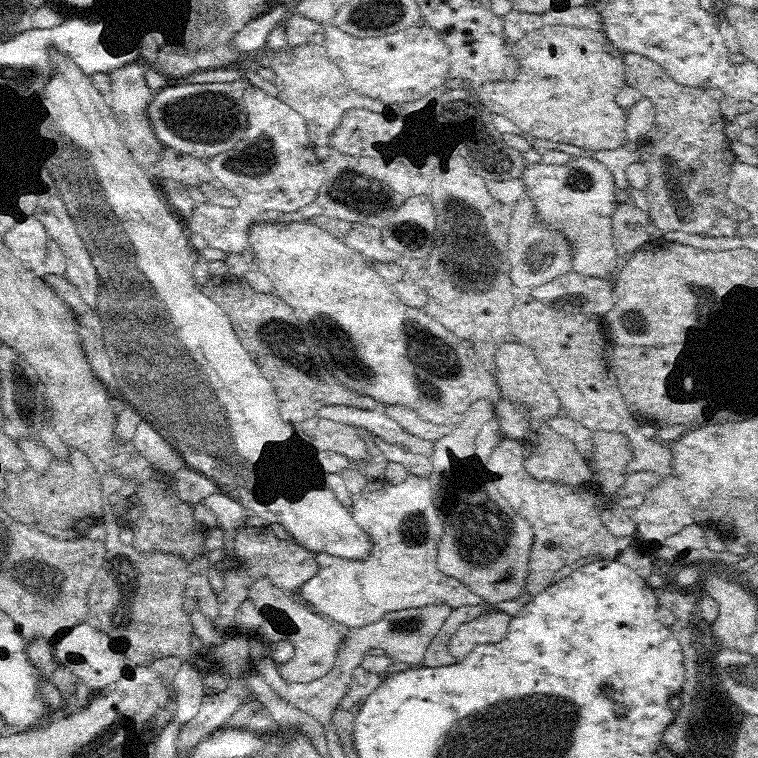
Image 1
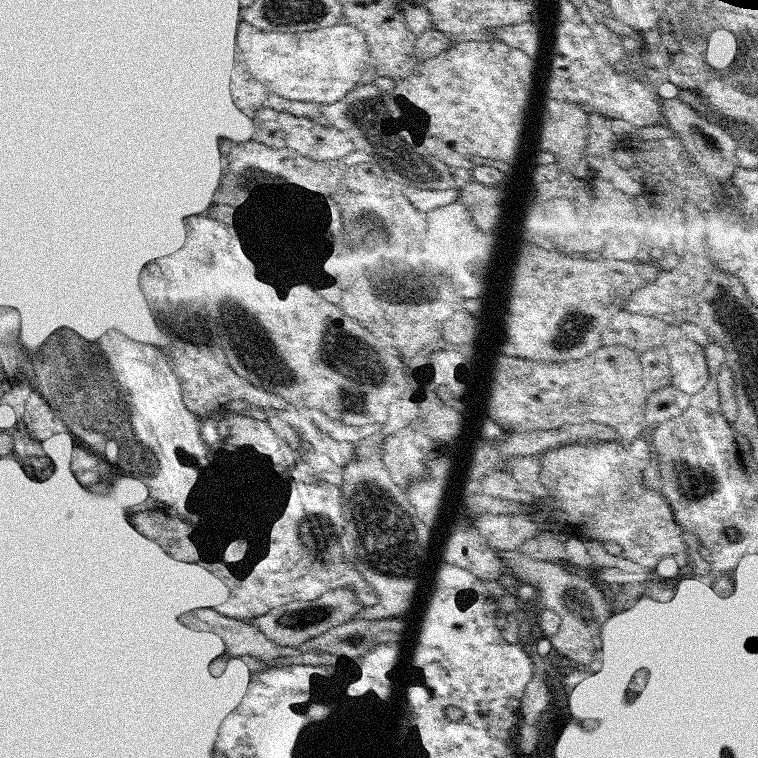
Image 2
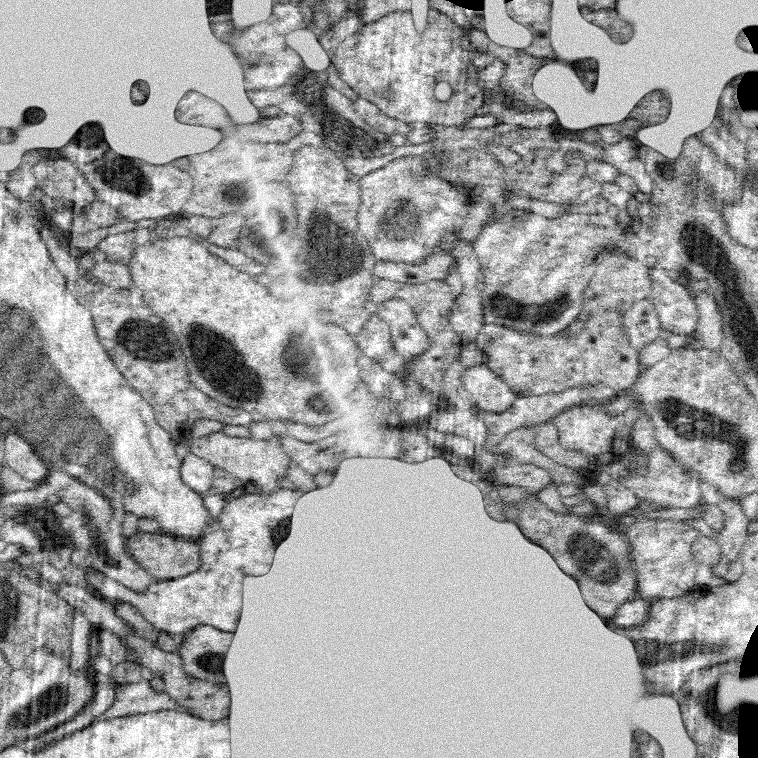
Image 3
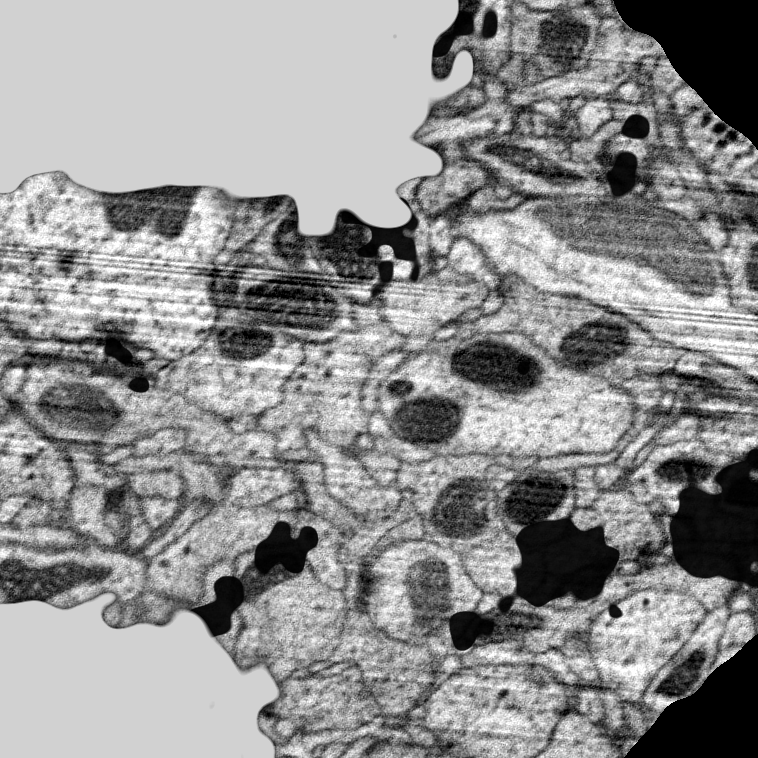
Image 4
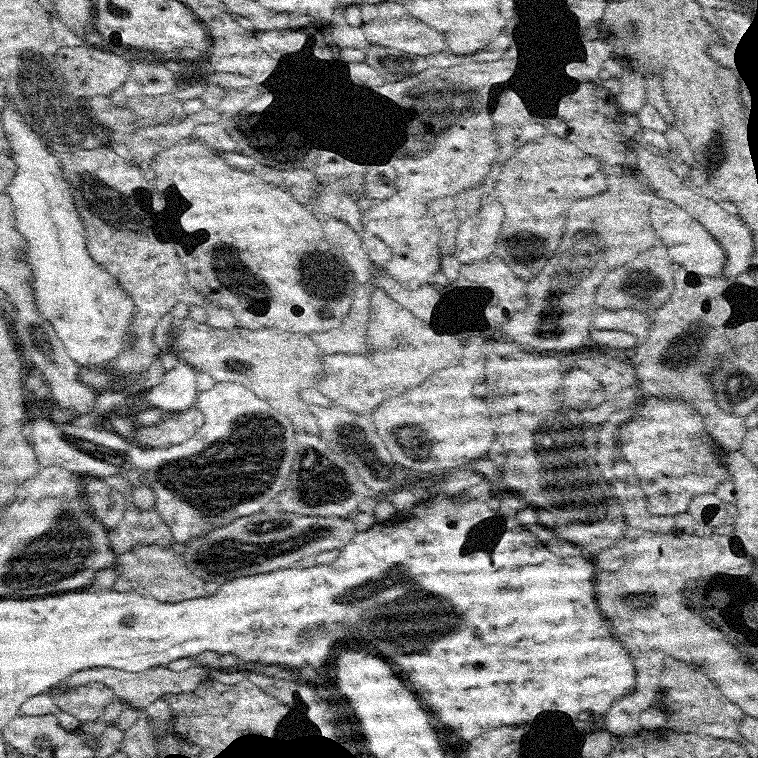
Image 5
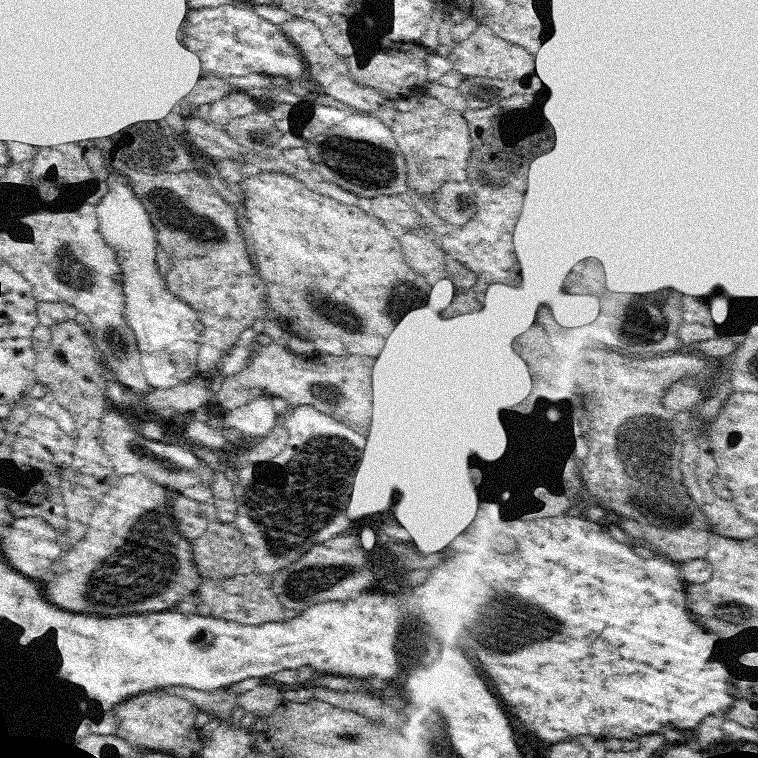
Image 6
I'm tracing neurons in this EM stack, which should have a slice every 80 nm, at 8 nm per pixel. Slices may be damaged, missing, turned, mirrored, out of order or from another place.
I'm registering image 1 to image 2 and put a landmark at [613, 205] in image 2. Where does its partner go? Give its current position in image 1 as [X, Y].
[739, 178]

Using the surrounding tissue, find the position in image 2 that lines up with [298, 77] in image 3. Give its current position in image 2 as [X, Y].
[349, 92]

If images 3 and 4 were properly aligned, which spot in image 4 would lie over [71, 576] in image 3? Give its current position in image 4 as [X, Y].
[506, 110]

